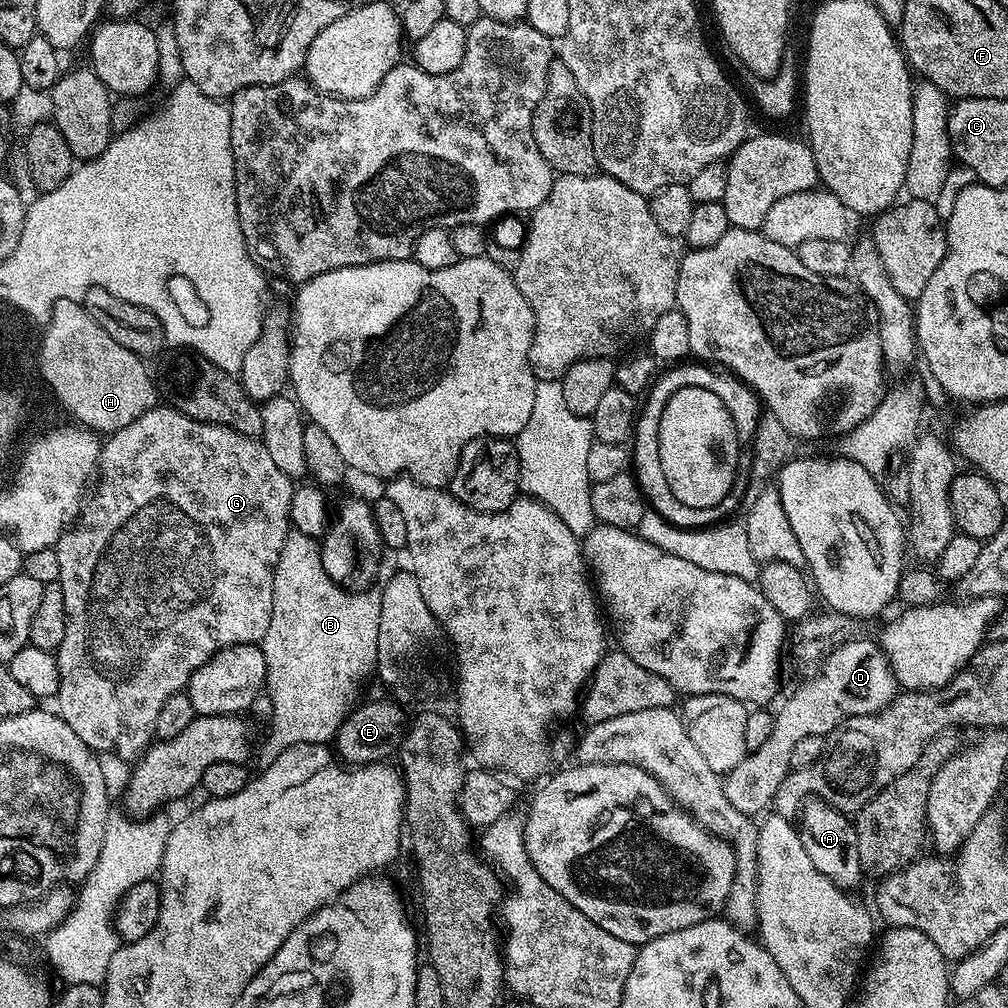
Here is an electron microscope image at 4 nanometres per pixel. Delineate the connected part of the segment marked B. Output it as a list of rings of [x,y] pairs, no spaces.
[[[295,530],[289,531],[286,542],[282,546],[282,554],[278,560],[276,574],[274,576],[274,598],[272,599],[272,617],[270,618],[270,630],[266,630],[262,641],[264,657],[267,666],[267,682],[265,684],[266,696],[269,696],[272,704],[272,728],[262,743],[258,752],[258,768],[266,769],[278,758],[283,751],[296,745],[327,744],[329,745],[341,728],[348,715],[357,705],[358,699],[353,693],[360,680],[366,677],[369,672],[375,669],[377,650],[378,650],[378,618],[382,614],[382,602],[380,601],[380,592],[376,590],[365,590],[362,592],[350,592],[346,588],[334,583],[330,574],[326,574],[323,566],[323,560],[320,557],[320,544],[315,539]]]

